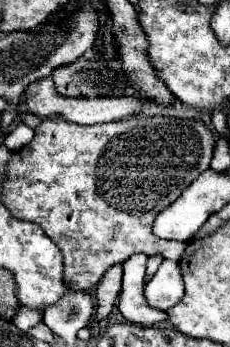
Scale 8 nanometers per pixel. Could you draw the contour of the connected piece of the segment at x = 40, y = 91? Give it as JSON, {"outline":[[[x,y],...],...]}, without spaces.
{"outline":[[[51,76],[41,78],[39,82],[31,82],[27,90],[21,94],[21,102],[17,104],[19,114],[35,114],[39,118],[63,118],[67,122],[75,124],[101,124],[101,122],[115,122],[123,120],[131,114],[135,114],[145,102],[149,100],[135,100],[135,98],[67,98],[61,96],[55,86]]]}

